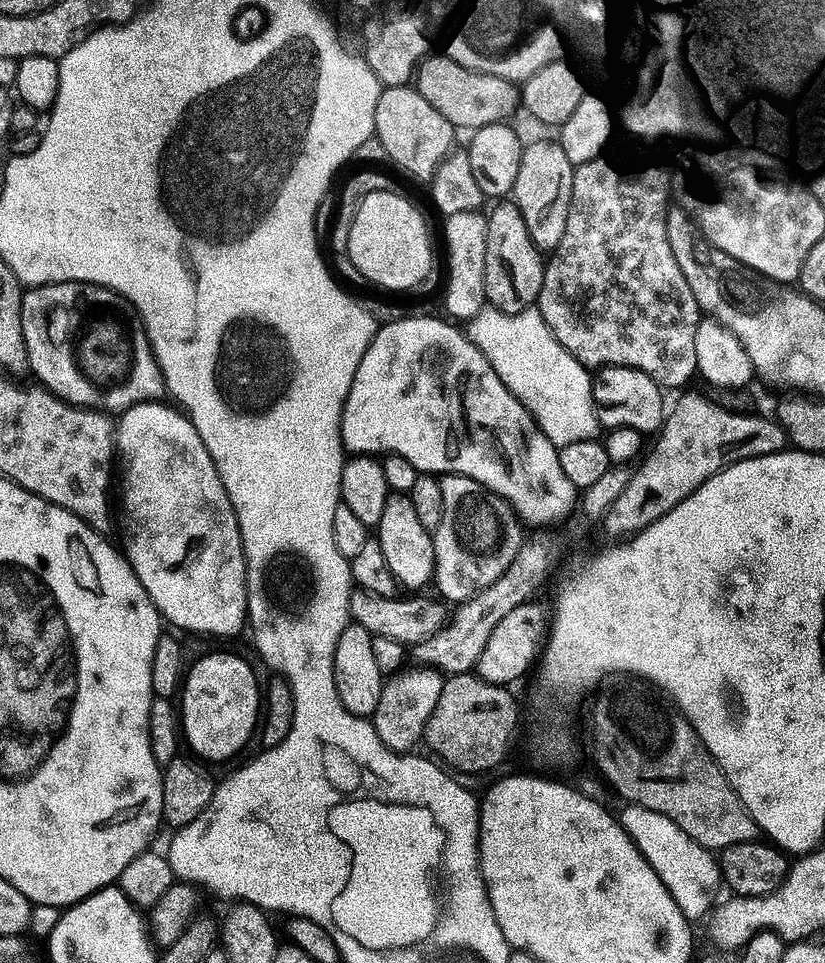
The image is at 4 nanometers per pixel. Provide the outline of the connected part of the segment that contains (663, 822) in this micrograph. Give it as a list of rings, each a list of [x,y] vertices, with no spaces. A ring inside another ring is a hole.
[[[637,804],[627,805],[623,809],[624,813],[619,813],[620,824],[630,834],[630,838],[638,846],[638,850],[650,862],[654,874],[662,878],[666,890],[678,902],[684,917],[690,922],[697,922],[709,915],[717,903],[716,895],[722,889],[722,877],[720,875],[720,865],[717,857],[707,848],[703,848],[686,830],[681,830],[670,818],[663,814],[654,814],[654,810],[646,810]]]

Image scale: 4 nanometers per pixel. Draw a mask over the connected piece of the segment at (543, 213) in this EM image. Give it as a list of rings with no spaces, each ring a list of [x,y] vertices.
[[[558,142],[552,144],[528,144],[524,150],[522,166],[518,170],[518,182],[512,196],[516,209],[526,222],[526,230],[541,253],[555,252],[558,242],[566,234],[566,222],[570,222],[570,206],[574,198],[576,168],[566,158],[566,150]]]

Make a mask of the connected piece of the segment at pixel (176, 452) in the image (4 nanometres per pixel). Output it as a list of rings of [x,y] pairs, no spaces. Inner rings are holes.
[[[164,402],[139,404],[129,412],[123,413],[116,424],[116,451],[118,453],[118,488],[124,495],[124,516],[128,519],[128,552],[126,559],[140,579],[140,584],[150,594],[154,606],[165,621],[168,620],[176,628],[184,632],[197,632],[200,636],[236,636],[245,631],[248,623],[248,571],[246,570],[246,554],[244,539],[240,533],[240,523],[236,517],[234,506],[226,494],[226,486],[222,486],[222,478],[214,466],[214,458],[210,458],[210,450],[202,442],[198,430],[183,411],[175,407],[167,408]]]

